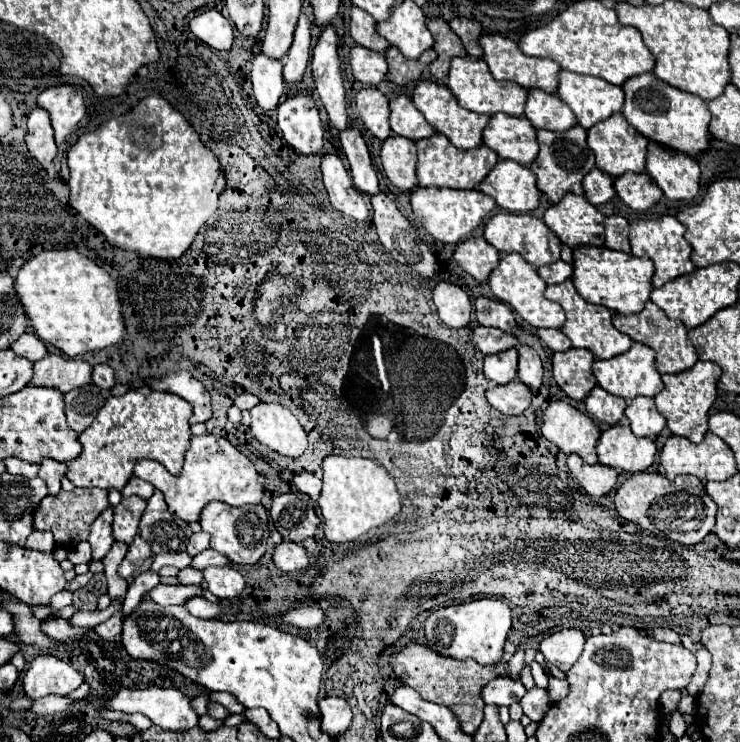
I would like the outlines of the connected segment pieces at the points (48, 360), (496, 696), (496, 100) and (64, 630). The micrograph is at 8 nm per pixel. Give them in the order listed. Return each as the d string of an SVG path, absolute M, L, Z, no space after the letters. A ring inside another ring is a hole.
M45 354L45 358L35 362L31 386L55 388L59 392L69 392L77 386L89 384L91 380L91 364L85 360L73 360L57 354Z
M499 676L495 680L491 680L481 696L485 700L485 704L495 704L495 706L509 706L513 702L521 702L521 698L525 696L525 686L519 680L511 680L507 676Z
M453 58L451 68L447 74L447 88L463 106L465 110L477 112L477 114L497 114L505 112L509 116L521 116L523 106L527 100L527 90L521 88L517 82L499 82L491 76L487 64L483 60L471 60L471 58Z
M57 618L57 620L51 620L51 622L43 622L41 624L41 630L55 638L55 640L61 640L61 642L67 642L67 640L79 640L83 636L87 636L87 628L79 628L79 626L73 626L71 620L65 620L65 618Z

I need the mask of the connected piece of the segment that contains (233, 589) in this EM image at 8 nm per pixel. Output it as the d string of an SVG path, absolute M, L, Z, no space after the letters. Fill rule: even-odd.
M221 566L221 568L205 568L205 582L207 590L219 598L235 598L243 592L245 580L233 566Z

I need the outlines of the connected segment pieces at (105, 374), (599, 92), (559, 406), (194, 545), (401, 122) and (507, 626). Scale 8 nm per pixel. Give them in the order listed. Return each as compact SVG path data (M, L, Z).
M97 364L97 366L93 366L93 382L99 388L103 388L103 390L111 390L113 384L115 384L113 368L109 364Z
M567 70L559 72L557 96L573 110L577 124L585 130L619 112L623 106L621 86L611 86L601 78Z
M553 400L543 412L541 434L565 454L579 454L587 464L597 464L595 444L599 440L599 426L575 406L565 400Z
M205 532L193 534L193 536L189 538L189 542L187 542L187 552L189 552L191 556L199 554L199 552L205 550L205 548L209 548L209 534L205 534Z
M395 96L393 100L389 100L389 110L391 130L399 136L405 136L409 140L421 140L429 138L435 132L407 96Z
M477 598L465 604L439 608L429 614L425 622L427 644L443 656L457 660L473 658L479 664L497 664L503 658L503 644L511 630L511 610L499 598Z

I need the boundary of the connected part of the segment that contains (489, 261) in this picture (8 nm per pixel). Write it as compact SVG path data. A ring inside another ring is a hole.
M467 238L457 244L453 260L475 280L485 282L499 262L499 252L485 238Z

